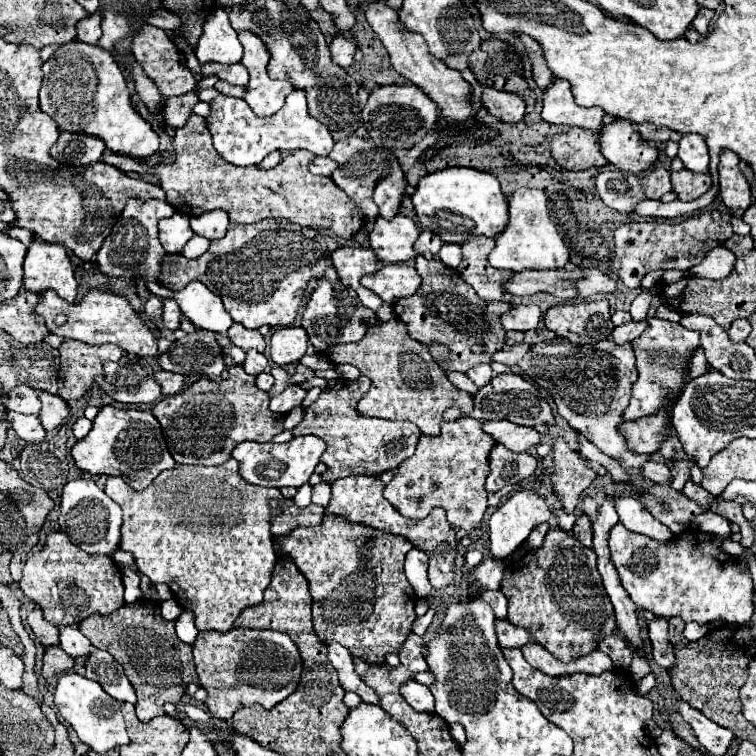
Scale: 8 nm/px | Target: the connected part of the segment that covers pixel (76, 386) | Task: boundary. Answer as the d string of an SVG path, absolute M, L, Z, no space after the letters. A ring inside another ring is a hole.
M64 339L58 351L58 395L70 405L88 395L94 379L104 373L104 361L118 361L122 357L122 349L116 345L88 345L74 339Z

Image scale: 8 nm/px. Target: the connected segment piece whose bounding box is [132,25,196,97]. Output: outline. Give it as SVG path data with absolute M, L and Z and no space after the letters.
M144 25L140 29L140 33L134 35L132 55L142 65L144 73L150 75L150 79L154 81L154 85L160 89L160 93L164 97L184 95L186 91L192 91L196 87L196 77L190 73L188 67L184 67L184 61L182 61L184 55L178 51L176 43L162 29L152 27L152 25Z

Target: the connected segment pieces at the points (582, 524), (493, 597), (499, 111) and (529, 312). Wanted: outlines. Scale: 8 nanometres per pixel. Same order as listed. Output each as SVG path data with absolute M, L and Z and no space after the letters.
M580 515L572 533L576 535L578 541L582 541L582 545L586 547L592 547L592 523L588 519L588 515Z
M484 591L482 599L492 607L498 619L506 619L506 597L502 595L502 591Z
M482 87L480 101L488 109L488 113L494 115L498 121L518 123L526 115L524 101L514 93L504 93L504 91L498 91L498 89Z
M518 303L518 305L512 305L508 313L504 313L500 317L500 323L506 331L528 331L528 329L536 329L538 327L538 321L542 317L542 311L530 303L530 305L524 305L524 303Z

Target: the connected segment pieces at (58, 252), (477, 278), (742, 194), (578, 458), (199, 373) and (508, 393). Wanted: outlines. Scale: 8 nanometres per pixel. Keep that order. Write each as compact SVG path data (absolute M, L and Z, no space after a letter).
M34 237L28 243L24 259L24 289L34 293L54 289L62 299L70 303L76 301L78 283L62 243L46 243L40 237Z
M470 237L462 243L462 263L458 265L458 273L462 279L478 293L478 297L486 301L494 301L502 297L502 283L510 279L510 271L494 269L488 263L488 253L494 247L492 237Z
M728 149L722 151L722 155L720 155L720 163L718 163L718 175L720 175L720 197L722 197L724 205L732 209L732 215L734 215L734 217L742 217L744 211L752 205L750 185L748 185L746 177L742 175L738 163L740 163L740 157L738 157L734 151L728 151Z
M562 437L554 439L552 451L554 459L552 459L550 485L552 491L558 495L562 509L570 513L576 509L582 491L594 483L596 473L590 469L588 461L580 453L568 447L568 443Z
M198 329L196 333L180 337L172 349L158 357L158 363L162 369L172 373L220 381L220 373L224 369L222 351L224 349L216 341L214 331Z
M502 373L496 375L488 385L478 389L474 395L474 411L472 415L482 421L490 419L508 419L518 425L528 425L528 427L538 427L538 425L550 425L554 423L554 415L550 405L542 399L536 387L532 387L528 381L524 381L522 375L518 373Z

